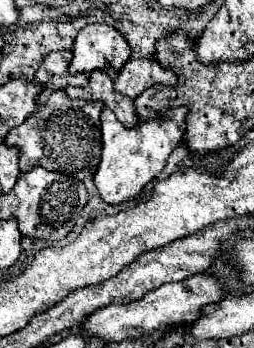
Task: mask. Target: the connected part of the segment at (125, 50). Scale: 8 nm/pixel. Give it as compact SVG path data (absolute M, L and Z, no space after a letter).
M92 23L76 35L72 53L74 59L68 67L70 73L90 73L94 69L104 69L106 65L120 71L130 59L130 45L112 25Z

